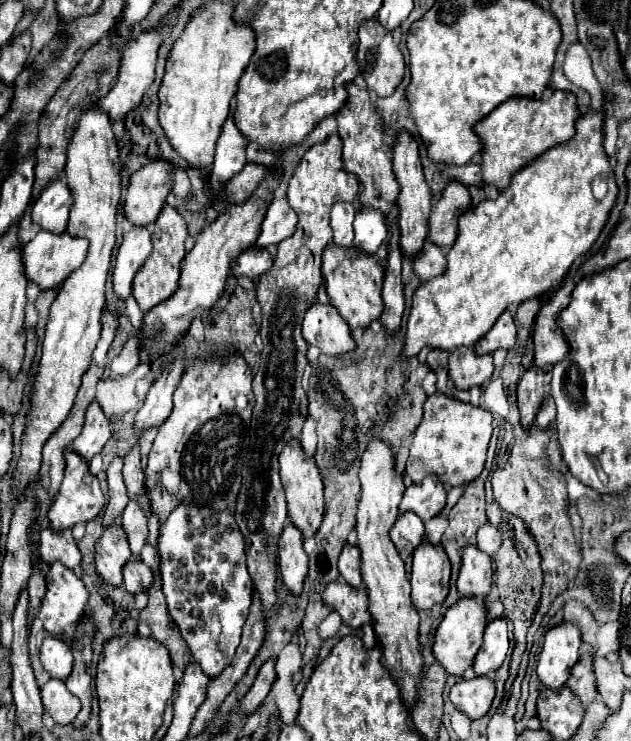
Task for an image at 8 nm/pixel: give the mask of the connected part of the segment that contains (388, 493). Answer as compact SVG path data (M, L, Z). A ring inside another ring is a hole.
M372 439L360 467L362 497L358 501L356 513L356 533L360 549L360 571L362 581L368 589L368 611L372 613L372 627L378 639L378 649L382 651L382 665L396 679L402 699L410 709L416 701L416 685L422 673L422 655L418 645L418 611L410 599L410 581L406 579L404 561L400 559L392 539L390 529L398 517L398 505L404 495L402 477L394 471L394 453L392 449L378 439Z

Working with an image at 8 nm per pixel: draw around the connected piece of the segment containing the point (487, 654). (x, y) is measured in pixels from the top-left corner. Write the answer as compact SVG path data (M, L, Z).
M494 619L486 625L482 647L474 659L474 673L476 675L494 675L496 669L502 665L506 651L508 651L508 633L506 633L506 619Z

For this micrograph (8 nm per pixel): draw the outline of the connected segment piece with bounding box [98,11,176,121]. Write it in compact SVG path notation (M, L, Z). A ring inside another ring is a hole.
M176 11L172 13L172 19L164 25L164 29L160 29L160 33L152 33L152 31L144 31L140 33L136 39L130 39L126 43L124 55L122 55L122 65L120 65L120 73L118 73L118 81L114 85L114 89L98 101L98 105L110 115L110 121L116 121L116 117L124 117L126 113L130 113L134 107L140 105L144 91L150 87L150 83L154 81L154 67L156 67L156 55L158 55L158 47L162 43L162 35L170 33L172 27L176 25Z

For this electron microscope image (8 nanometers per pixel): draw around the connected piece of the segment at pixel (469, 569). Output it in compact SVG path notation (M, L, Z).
M466 547L458 577L460 597L486 597L492 587L492 559L476 547Z

